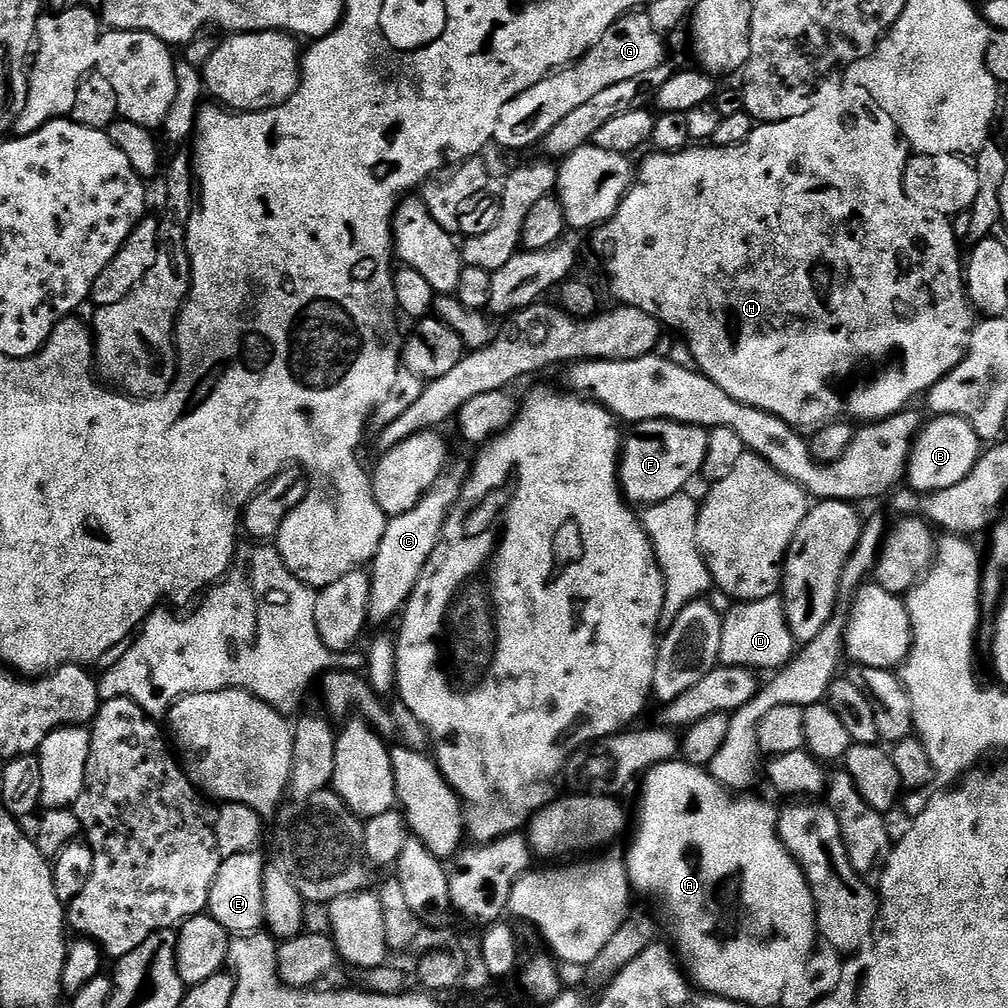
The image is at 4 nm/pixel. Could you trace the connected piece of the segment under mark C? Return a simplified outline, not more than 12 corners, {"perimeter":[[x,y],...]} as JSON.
{"perimeter":[[453,467],[393,516],[370,562],[368,624],[395,621],[464,487]]}

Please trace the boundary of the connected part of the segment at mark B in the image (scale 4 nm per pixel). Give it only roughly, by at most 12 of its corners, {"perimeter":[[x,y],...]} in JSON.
{"perimeter":[[932,416],[912,443],[907,487],[946,490],[974,470],[970,422]]}

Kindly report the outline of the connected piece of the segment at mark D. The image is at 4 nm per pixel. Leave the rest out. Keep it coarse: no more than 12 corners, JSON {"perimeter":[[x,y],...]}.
{"perimeter":[[779,595],[723,613],[719,663],[779,670],[794,641]]}

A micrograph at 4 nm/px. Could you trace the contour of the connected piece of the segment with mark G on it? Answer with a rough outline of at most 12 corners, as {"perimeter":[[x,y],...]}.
{"perimeter":[[629,14],[586,55],[513,96],[493,141],[539,145],[570,110],[665,59]]}

